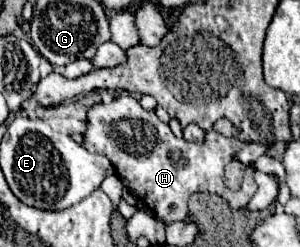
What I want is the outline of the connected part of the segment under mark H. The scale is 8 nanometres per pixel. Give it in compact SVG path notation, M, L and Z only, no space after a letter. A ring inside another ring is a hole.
M119 96L109 104L95 104L89 110L87 120L89 126L83 146L89 152L105 154L117 166L119 176L125 176L131 182L131 188L137 192L139 200L159 218L163 218L165 224L187 218L187 202L193 192L219 194L231 208L241 208L257 190L253 164L245 166L245 178L239 190L233 192L223 182L223 168L235 160L235 154L243 148L241 140L225 138L215 130L209 130L201 144L177 138L169 124L161 122L153 110L141 108L133 96ZM171 206L175 206L175 210L171 210Z

